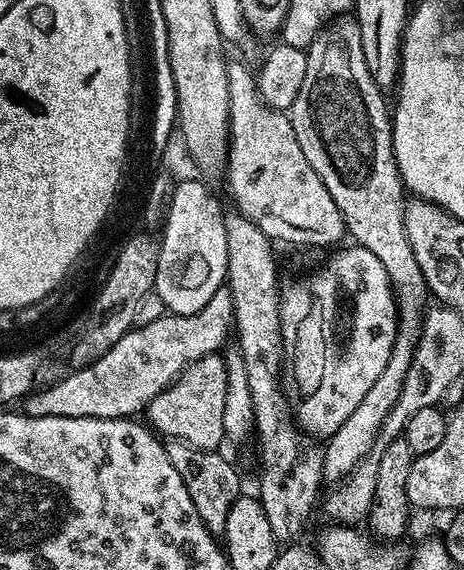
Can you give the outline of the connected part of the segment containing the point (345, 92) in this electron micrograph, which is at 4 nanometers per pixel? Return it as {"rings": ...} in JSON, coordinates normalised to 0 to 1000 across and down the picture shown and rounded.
{"rings":[[[728,30],[707,44],[692,49],[683,56],[683,63],[675,67],[675,77],[662,86],[662,135],[653,135],[653,156],[644,156],[644,170],[636,170],[629,188],[623,189],[619,200],[627,219],[636,226],[636,247],[644,247],[644,261],[653,261],[653,275],[662,275],[662,282],[670,289],[670,296],[679,296],[679,304],[688,304],[688,318],[696,318],[696,325],[705,325],[705,339],[713,339],[713,346],[722,353],[722,360],[731,360],[731,374],[739,374],[739,388],[744,389],[746,407],[761,412],[759,425],[782,437],[800,437],[800,444],[808,444],[808,451],[817,451],[825,472],[834,475],[834,486],[847,502],[847,519],[856,530],[856,589],[851,591],[851,605],[843,612],[843,626],[834,626],[834,642],[825,647],[825,654],[817,654],[817,663],[808,667],[808,675],[800,675],[800,682],[791,682],[791,696],[782,696],[782,704],[765,718],[765,725],[756,725],[756,732],[748,732],[748,739],[739,739],[739,746],[731,746],[731,753],[722,761],[707,765],[705,775],[698,779],[696,796],[692,800],[692,832],[703,842],[733,844],[756,828],[787,805],[795,789],[804,784],[804,775],[813,772],[813,763],[821,758],[825,739],[834,739],[834,725],[843,725],[843,718],[851,711],[851,704],[860,704],[860,689],[869,682],[869,665],[877,661],[877,647],[886,647],[886,626],[899,611],[899,600],[907,589],[907,561],[912,547],[918,544],[920,530],[927,523],[925,502],[916,498],[912,486],[912,472],[903,472],[903,458],[894,458],[894,444],[886,439],[886,423],[877,423],[877,402],[873,400],[873,358],[877,354],[877,337],[864,318],[864,305],[856,295],[851,282],[851,268],[847,267],[847,211],[843,207],[843,188],[825,168],[825,154],[808,142],[808,135],[800,135],[800,121],[791,121],[791,100],[782,100],[782,72],[778,70],[778,46],[769,42],[767,32]]]}

